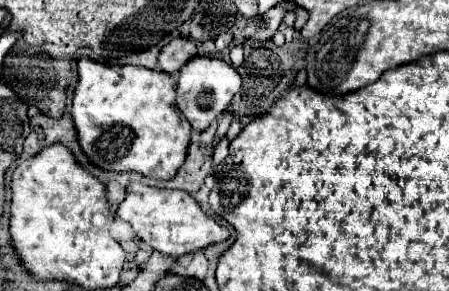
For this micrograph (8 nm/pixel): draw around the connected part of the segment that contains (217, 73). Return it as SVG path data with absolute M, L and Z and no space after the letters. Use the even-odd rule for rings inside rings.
M194 56L180 68L178 72L178 86L176 86L176 106L182 110L182 114L188 118L194 130L206 130L212 120L216 120L224 108L230 104L234 94L242 86L242 76L236 72L236 68L220 58L210 56Z

